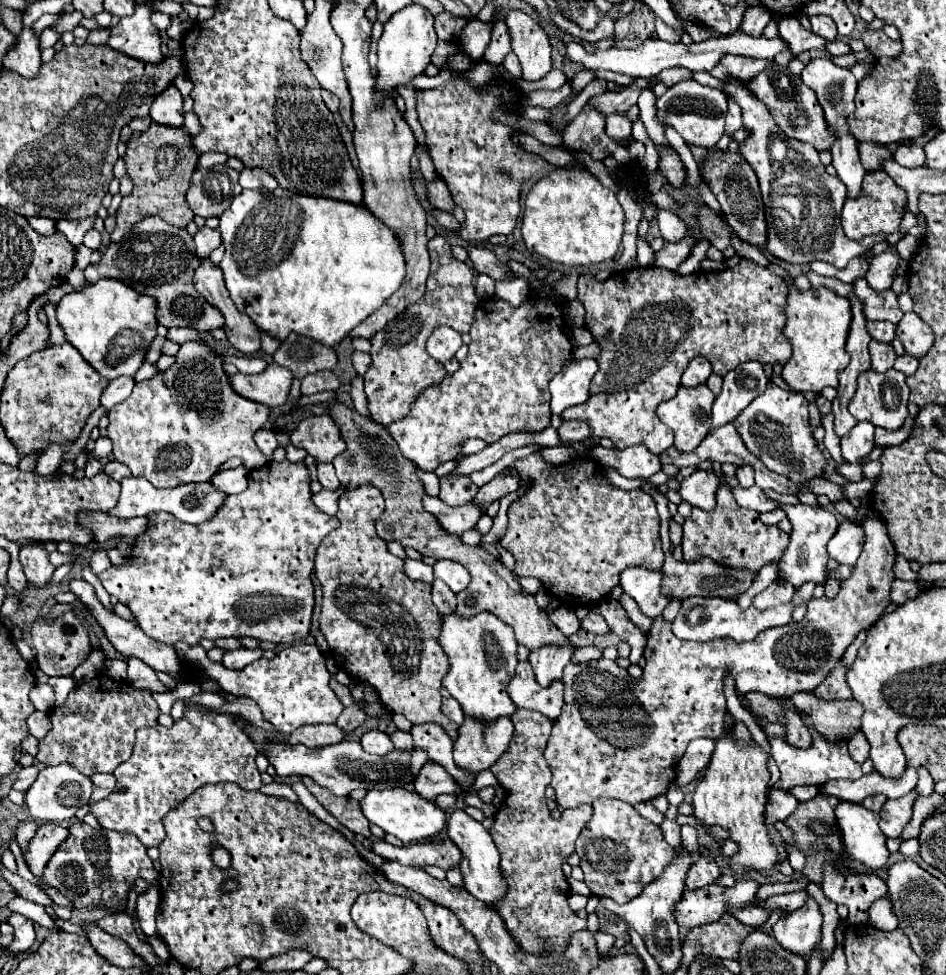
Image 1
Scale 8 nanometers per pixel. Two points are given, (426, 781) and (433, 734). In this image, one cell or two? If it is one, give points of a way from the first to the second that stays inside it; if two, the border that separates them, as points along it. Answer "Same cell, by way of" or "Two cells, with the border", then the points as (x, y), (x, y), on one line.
Two cells, with the border (429, 760), (435, 761), (436, 763), (439, 763), (442, 767), (444, 767), (444, 769), (448, 771), (448, 773), (452, 775), (452, 777), (463, 788)

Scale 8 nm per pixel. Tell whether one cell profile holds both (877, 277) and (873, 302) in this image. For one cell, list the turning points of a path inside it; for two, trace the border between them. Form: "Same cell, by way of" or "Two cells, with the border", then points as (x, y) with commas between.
Two cells, with the border (865, 278), (867, 281), (866, 285), (870, 286), (874, 291), (882, 292), (891, 290)

